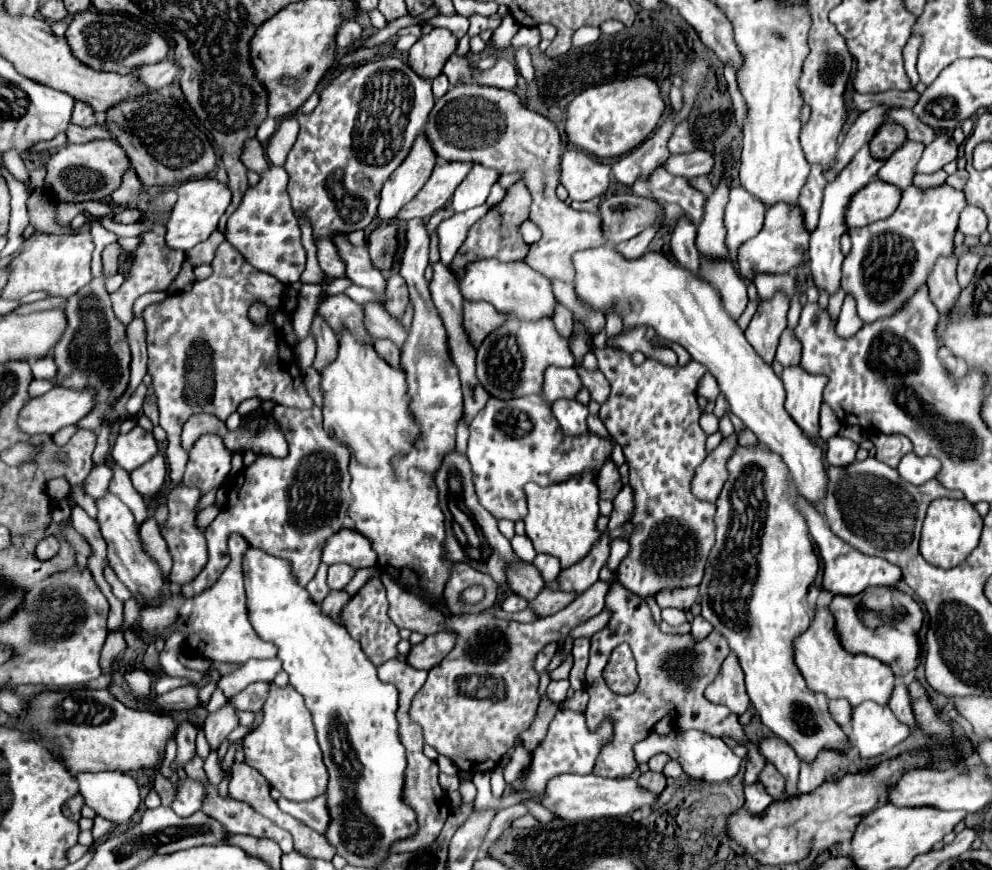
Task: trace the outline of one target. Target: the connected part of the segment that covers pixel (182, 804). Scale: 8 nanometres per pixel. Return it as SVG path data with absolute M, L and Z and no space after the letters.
M183 778L177 784L177 794L171 804L171 810L179 816L191 816L197 812L203 804L203 792L207 792L207 786L193 778Z

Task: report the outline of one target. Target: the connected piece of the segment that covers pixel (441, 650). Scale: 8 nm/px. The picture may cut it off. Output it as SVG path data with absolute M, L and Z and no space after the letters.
M437 632L427 636L421 644L413 646L407 664L419 668L419 670L431 670L435 664L439 664L455 646L455 634L451 632Z

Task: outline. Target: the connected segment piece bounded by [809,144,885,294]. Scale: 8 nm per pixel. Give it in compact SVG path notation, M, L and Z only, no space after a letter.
M867 144L855 154L855 158L843 168L843 172L839 172L839 176L835 178L833 184L829 184L823 190L823 206L821 206L821 216L819 216L819 224L815 228L815 232L811 232L811 246L809 246L809 266L813 272L813 280L817 284L819 290L825 290L829 294L839 290L839 280L841 280L841 264L843 264L843 254L839 248L839 238L847 232L847 224L843 224L843 212L847 210L847 204L851 202L851 196L867 186L871 180L877 178L879 168L885 164L885 160L877 160L871 158Z

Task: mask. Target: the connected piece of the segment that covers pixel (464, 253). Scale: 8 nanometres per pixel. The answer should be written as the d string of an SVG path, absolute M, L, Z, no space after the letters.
M517 180L515 184L511 184L511 186L505 190L503 200L501 200L497 206L493 206L481 220L477 220L477 222L469 228L465 242L463 242L461 248L457 250L453 262L449 264L449 270L451 270L451 268L465 268L467 264L471 264L471 262L475 262L475 260L485 260L485 258L497 258L497 260L503 260L503 262L525 260L529 246L527 246L527 244L523 242L523 238L521 238L519 226L529 218L529 216L527 216L529 204L531 204L531 194L529 194L529 190L525 188L523 180Z

